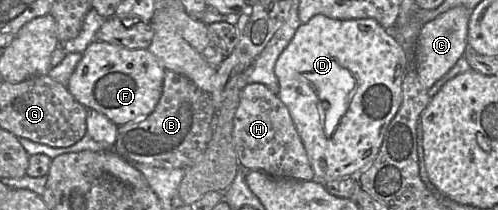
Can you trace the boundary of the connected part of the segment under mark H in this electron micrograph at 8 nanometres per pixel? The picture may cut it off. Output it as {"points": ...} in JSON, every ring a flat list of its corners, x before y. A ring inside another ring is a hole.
{"points":[[249,83,242,89,234,117,233,138,241,168,264,172,275,178,315,179,288,109,264,84]]}

